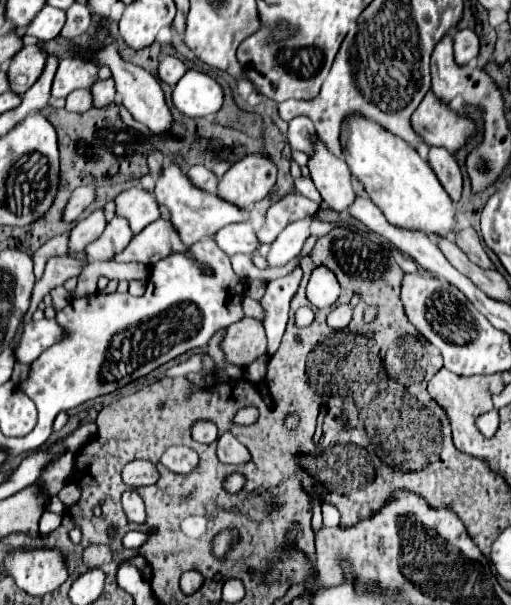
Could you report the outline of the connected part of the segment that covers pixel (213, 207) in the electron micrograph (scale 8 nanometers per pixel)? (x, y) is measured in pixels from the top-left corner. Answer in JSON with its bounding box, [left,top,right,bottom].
[154,162,250,246]

